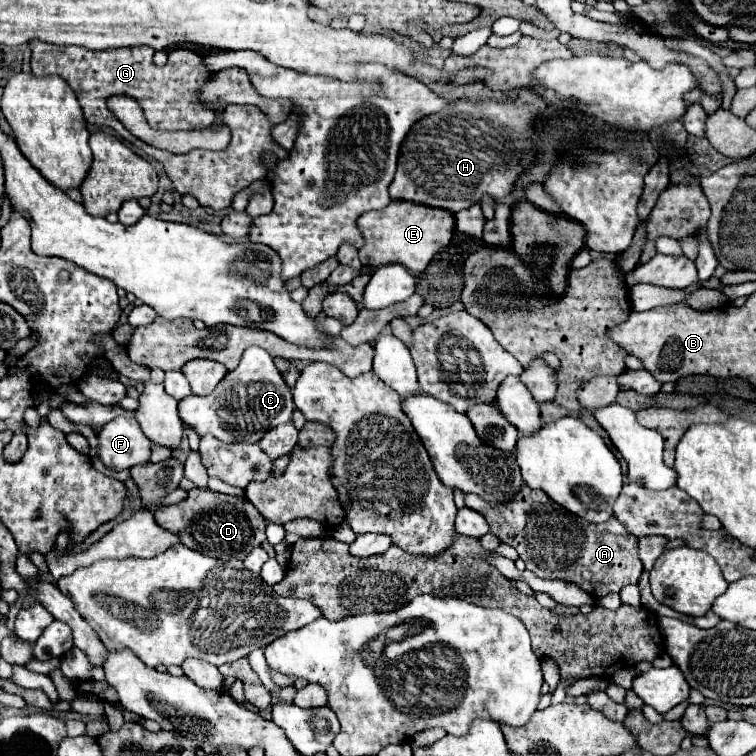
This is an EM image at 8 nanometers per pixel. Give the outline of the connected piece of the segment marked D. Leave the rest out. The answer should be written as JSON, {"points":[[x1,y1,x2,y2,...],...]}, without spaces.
{"points":[[192,489,188,493,188,499,178,503,178,505,166,505,154,511,154,519,160,527,180,535,182,543,198,553,204,553,208,557,216,557,222,561,228,559,240,559,244,561,244,557,258,545,262,545,262,541,266,541,266,521,264,517,258,513,258,509,254,509,254,505,250,505,248,499,240,499,240,497,232,497,232,495,224,495,224,493,216,493,210,489]]}

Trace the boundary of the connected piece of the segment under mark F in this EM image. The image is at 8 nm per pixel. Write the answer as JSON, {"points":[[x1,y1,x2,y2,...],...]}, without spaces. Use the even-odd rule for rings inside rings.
{"points":[[116,417,98,435,100,459,108,469,122,471,150,461,152,443,144,437,136,419]]}

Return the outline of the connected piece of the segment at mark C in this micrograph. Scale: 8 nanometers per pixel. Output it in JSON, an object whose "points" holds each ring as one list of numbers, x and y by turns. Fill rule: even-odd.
{"points":[[248,347,240,359,240,365,226,373,226,377,210,395,202,399,196,395,190,397,194,399,182,399,178,403,178,415,184,425,192,427,200,437,212,435,224,443,256,443,264,437,266,429,288,423,294,411,292,389,284,383,272,357,260,347],[204,403,208,405,208,413,204,413]]}

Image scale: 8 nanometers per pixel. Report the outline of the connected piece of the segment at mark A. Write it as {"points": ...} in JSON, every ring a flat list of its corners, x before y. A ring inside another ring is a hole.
{"points":[[528,485,516,493,514,501,502,507,492,507,472,493,466,495,466,505,484,515,490,533,502,543,512,545,520,559,526,561,526,569,540,579,570,581,598,599,608,593,620,593,620,589,630,583,638,583,644,571,638,557,638,539,630,535,616,517,600,525,588,523,556,505,546,493,530,489]]}

